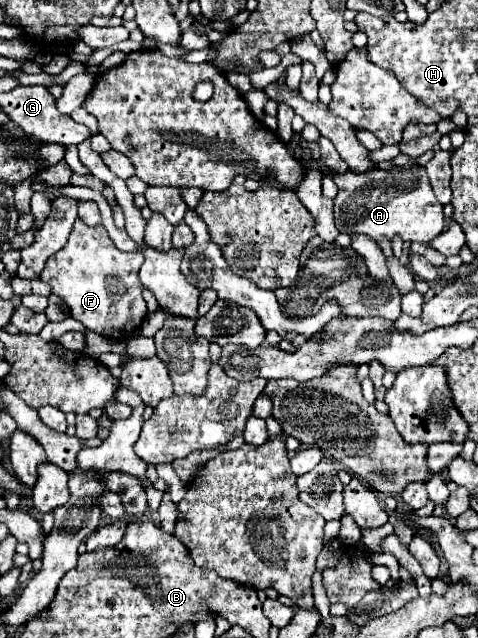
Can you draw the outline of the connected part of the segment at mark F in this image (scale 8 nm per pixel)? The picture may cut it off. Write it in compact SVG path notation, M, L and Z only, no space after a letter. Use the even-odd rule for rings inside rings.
M78 219L66 247L46 261L40 279L52 287L52 293L68 305L70 315L84 327L114 341L126 341L148 313L142 285L138 283L142 261L144 255L140 251L120 251L108 237L104 225L90 227Z

